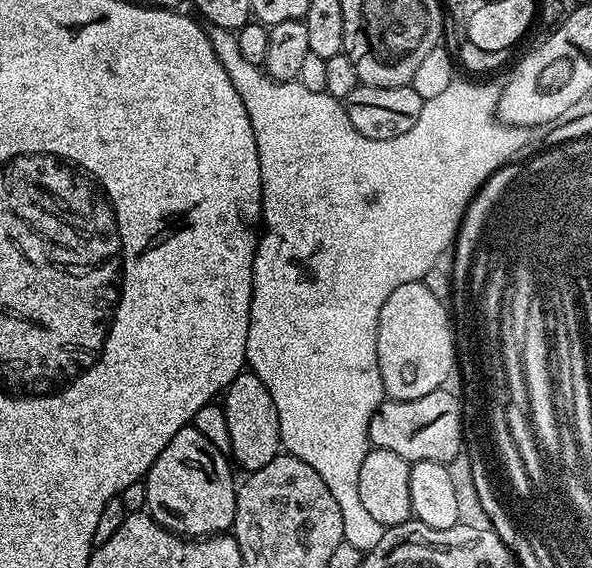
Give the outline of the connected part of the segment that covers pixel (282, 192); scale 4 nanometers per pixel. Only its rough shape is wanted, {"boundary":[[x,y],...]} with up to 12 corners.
{"boundary":[[209,44],[263,185],[246,365],[367,551],[379,313],[531,142],[456,80],[401,136]]}

